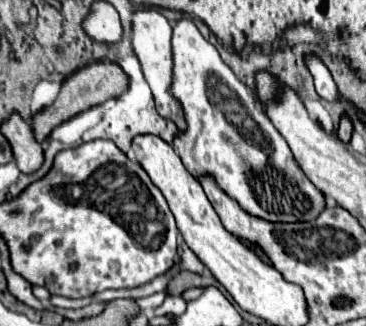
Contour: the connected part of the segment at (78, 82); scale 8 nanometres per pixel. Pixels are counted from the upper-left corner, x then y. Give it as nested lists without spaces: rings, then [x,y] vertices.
[[[91,62],[91,64],[83,66],[81,70],[73,72],[63,82],[57,100],[49,108],[45,108],[45,110],[41,110],[41,112],[37,112],[33,116],[33,132],[35,132],[35,138],[39,142],[43,142],[51,134],[51,130],[55,126],[59,126],[61,122],[65,122],[69,118],[73,118],[75,114],[79,114],[83,110],[89,110],[89,108],[93,108],[97,104],[103,104],[109,98],[119,96],[123,90],[127,90],[127,86],[129,86],[129,80],[125,78],[125,72],[121,70],[119,64],[111,64],[111,62]]]

